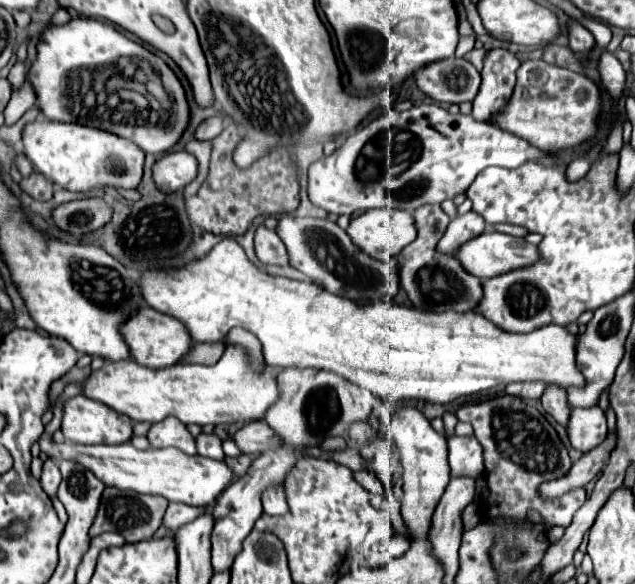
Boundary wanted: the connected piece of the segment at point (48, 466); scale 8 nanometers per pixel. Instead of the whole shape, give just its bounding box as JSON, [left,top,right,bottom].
[41,458,61,498]

